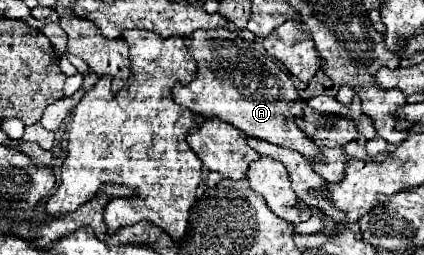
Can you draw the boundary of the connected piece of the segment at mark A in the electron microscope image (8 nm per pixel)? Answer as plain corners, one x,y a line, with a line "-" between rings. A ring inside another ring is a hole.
228,29
196,31
188,37
190,53
198,65
196,79
182,87
176,85
174,101
188,107
200,117
222,119
248,137
256,137
274,145
282,145
302,153
308,159
324,161
322,151
312,139
296,125
296,119
304,117
304,103
292,85
290,75
280,65
266,57
260,49
244,41
238,33

